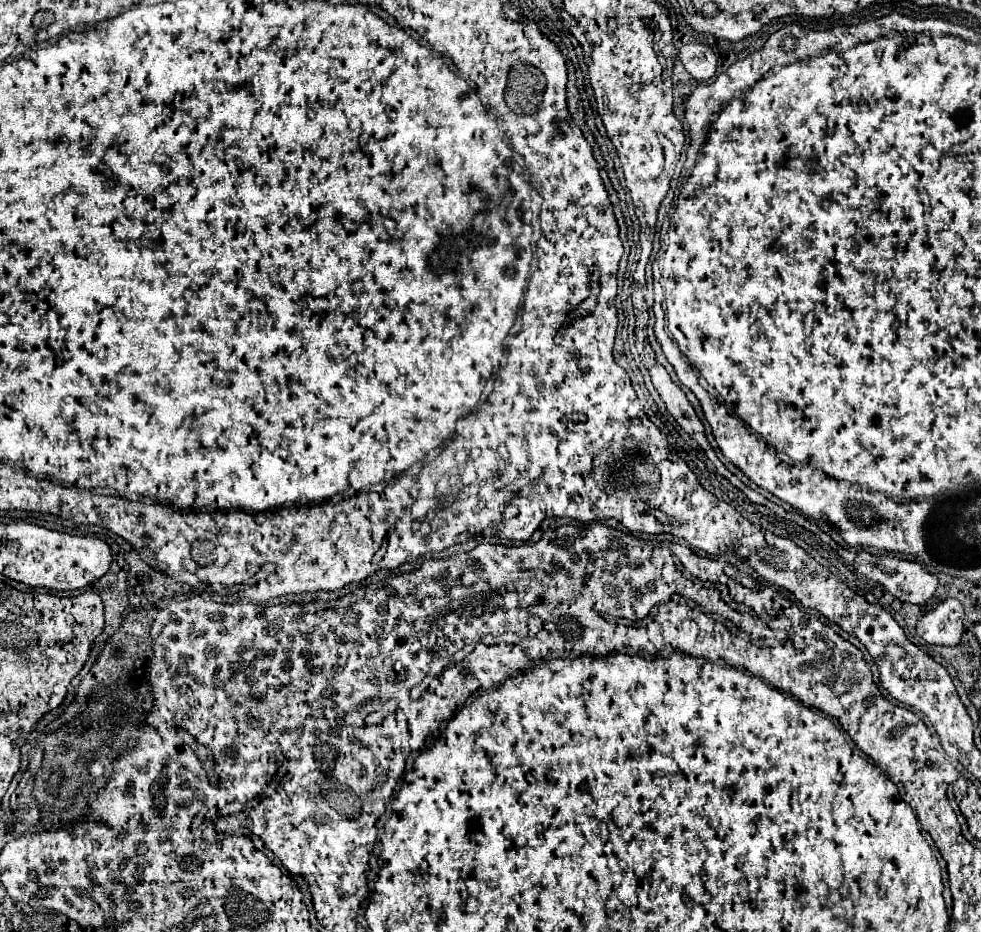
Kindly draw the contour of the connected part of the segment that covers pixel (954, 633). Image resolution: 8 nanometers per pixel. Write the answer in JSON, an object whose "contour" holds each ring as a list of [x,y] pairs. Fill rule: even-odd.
{"contour":[[[946,599],[926,613],[918,625],[918,635],[932,645],[958,645],[964,631],[964,607],[958,599]]]}

